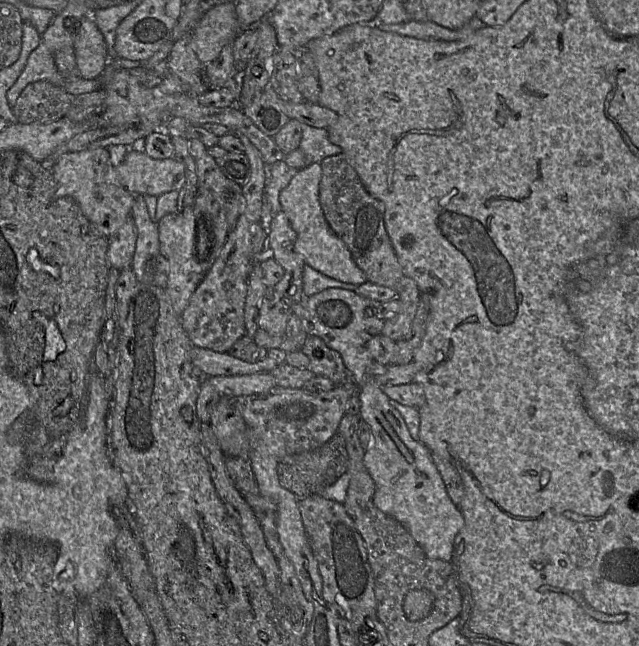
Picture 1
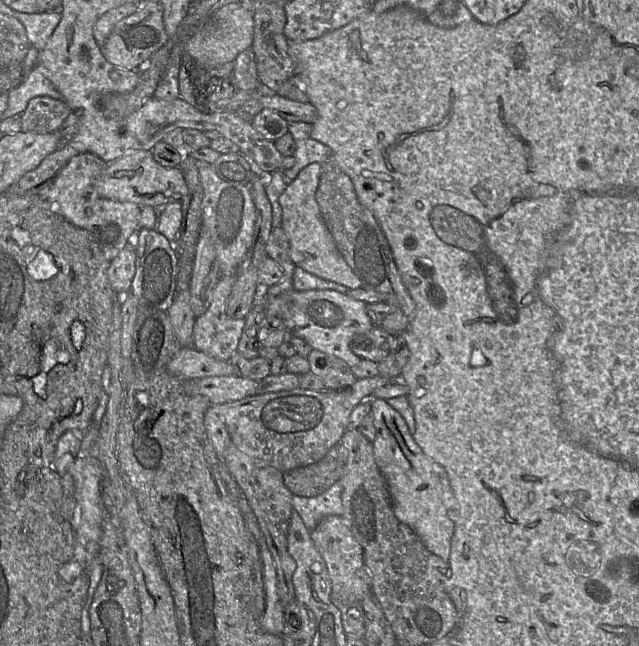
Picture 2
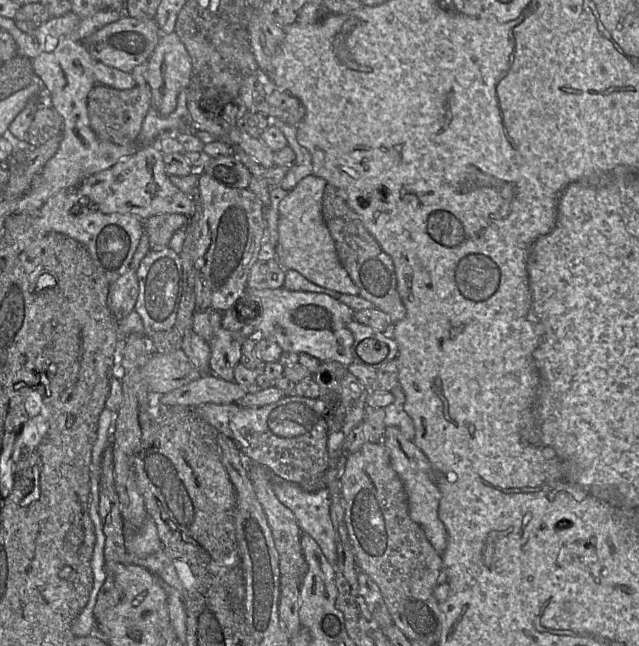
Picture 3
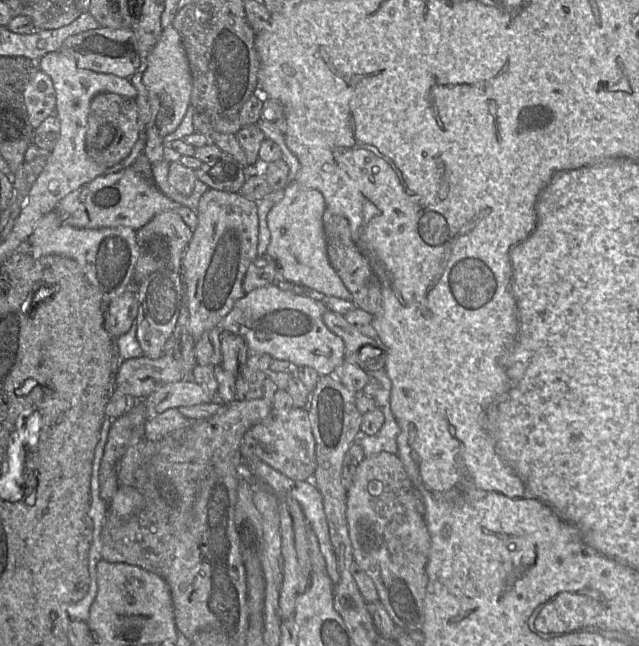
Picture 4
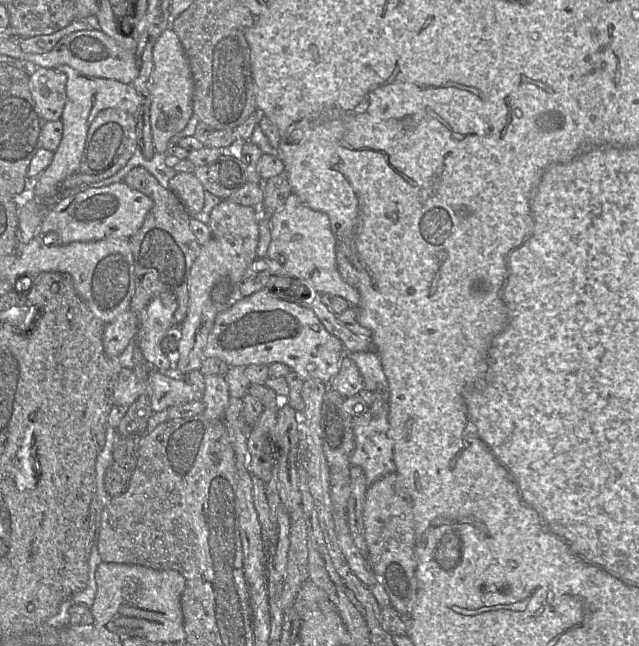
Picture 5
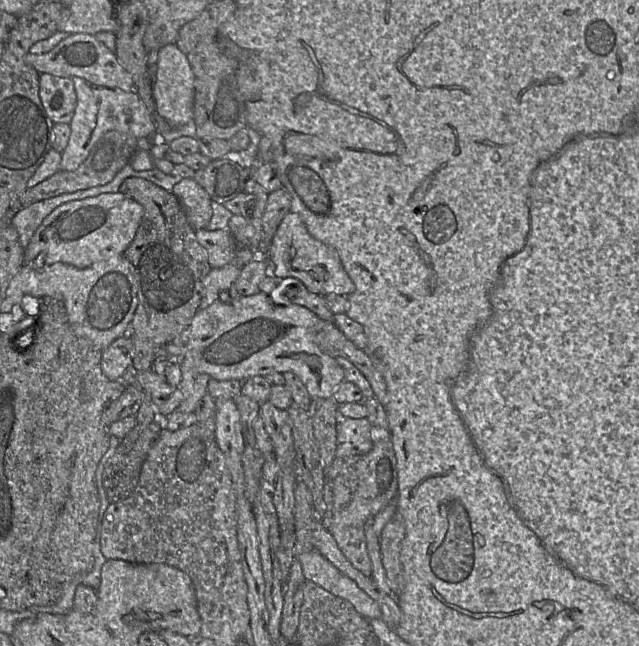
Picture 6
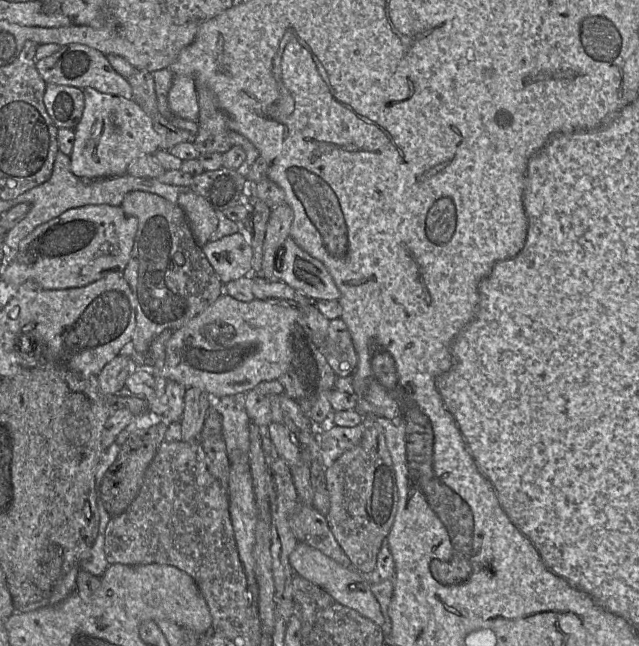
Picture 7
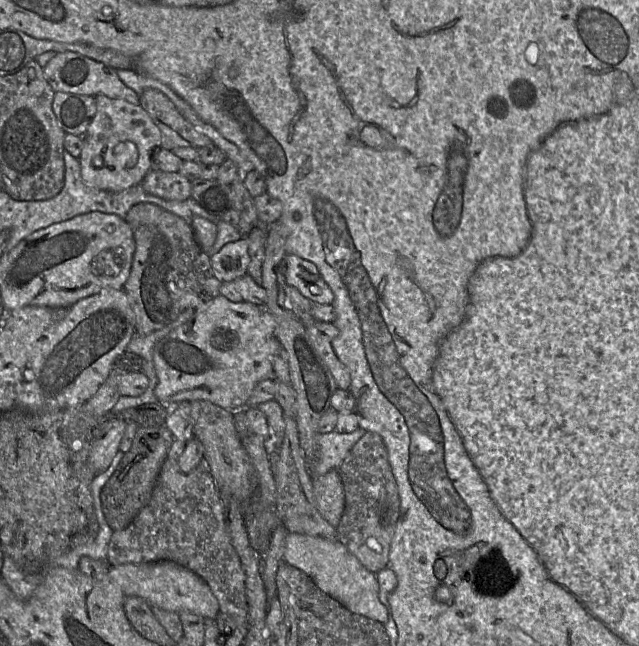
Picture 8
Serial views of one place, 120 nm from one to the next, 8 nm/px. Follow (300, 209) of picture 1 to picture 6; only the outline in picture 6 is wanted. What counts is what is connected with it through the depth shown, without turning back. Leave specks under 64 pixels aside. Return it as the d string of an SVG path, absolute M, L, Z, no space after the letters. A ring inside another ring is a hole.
M290 211L285 215L272 239L267 258L270 274L280 278L296 278L314 294L349 296L355 291L355 285L345 272L337 250L311 236L298 213Z

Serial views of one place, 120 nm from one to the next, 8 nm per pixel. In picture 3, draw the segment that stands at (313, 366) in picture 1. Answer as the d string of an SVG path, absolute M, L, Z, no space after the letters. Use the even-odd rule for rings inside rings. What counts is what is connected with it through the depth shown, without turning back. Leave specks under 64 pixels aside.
M321 362L312 379L318 384L318 399L324 405L324 419L327 424L327 453L331 461L342 456L342 445L350 431L364 421L366 416L366 398L369 388L364 386L346 366L338 362Z

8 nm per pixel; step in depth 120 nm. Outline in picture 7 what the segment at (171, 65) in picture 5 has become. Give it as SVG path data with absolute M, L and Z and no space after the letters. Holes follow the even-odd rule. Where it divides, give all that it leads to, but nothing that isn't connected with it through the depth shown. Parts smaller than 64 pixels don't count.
M174 75L168 92L171 112L182 119L197 121L199 114L196 82L192 76Z

